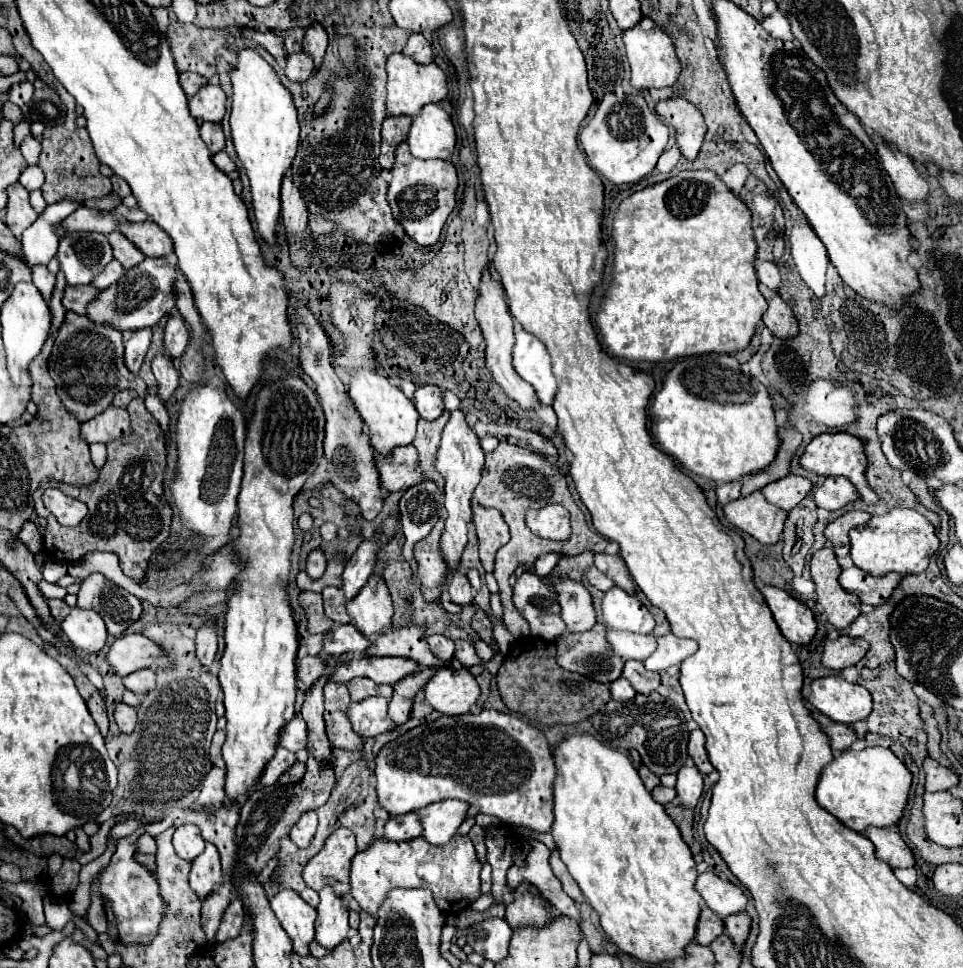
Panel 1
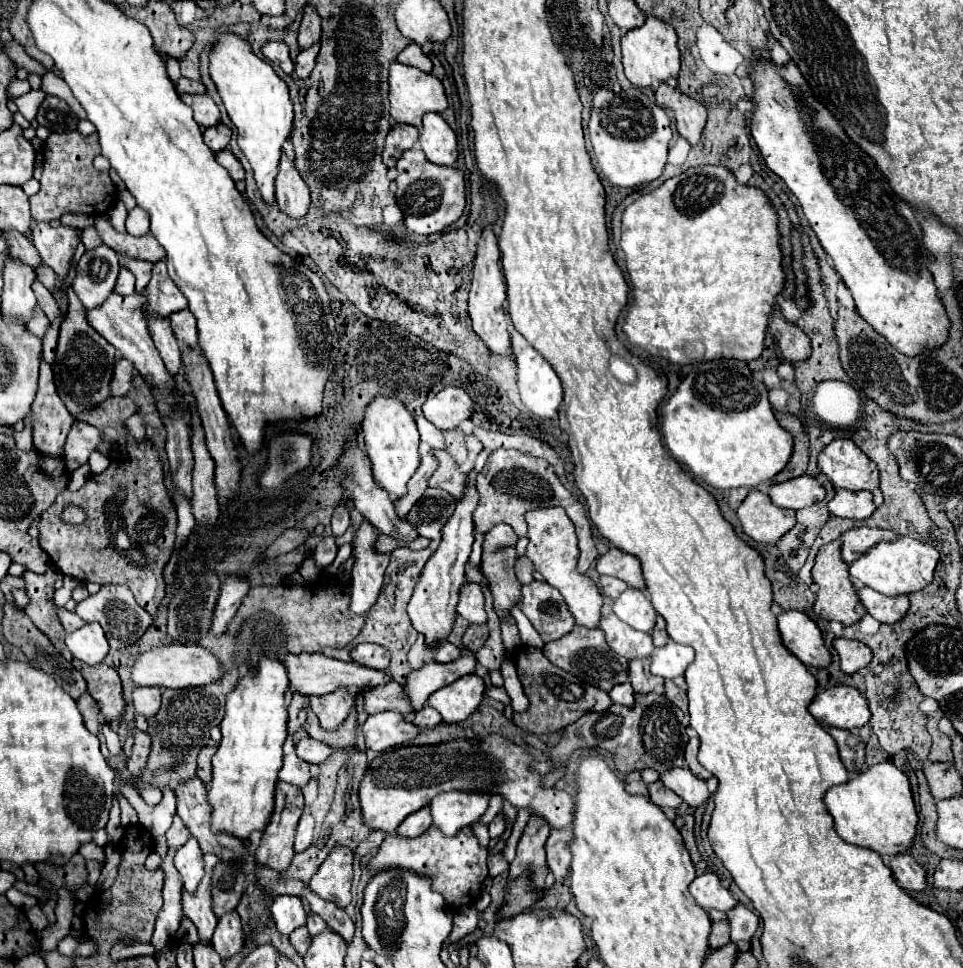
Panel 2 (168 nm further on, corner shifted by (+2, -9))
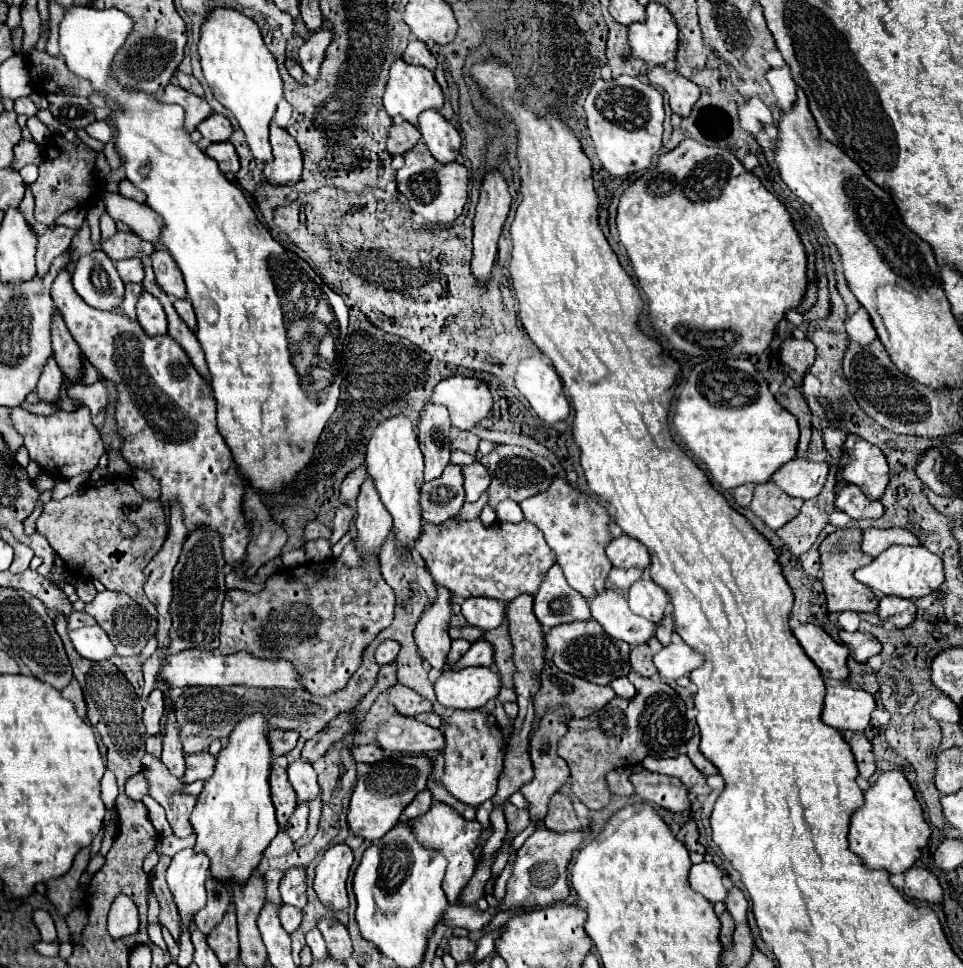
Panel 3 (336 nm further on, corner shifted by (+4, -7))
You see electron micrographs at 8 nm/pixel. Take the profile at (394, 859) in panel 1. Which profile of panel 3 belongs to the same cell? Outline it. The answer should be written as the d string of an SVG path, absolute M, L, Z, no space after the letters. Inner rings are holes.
M433 802L431 812L427 812L427 816L421 816L419 820L411 820L409 824L411 824L411 830L413 830L413 834L415 834L415 838L421 846L439 850L447 858L447 868L445 878L442 881L442 888L451 904L457 902L459 896L463 894L463 888L469 884L469 880L471 880L471 876L475 874L475 868L477 868L477 858L473 856L473 850L477 848L479 838L481 838L481 824L465 820L451 806L441 804L441 802Z

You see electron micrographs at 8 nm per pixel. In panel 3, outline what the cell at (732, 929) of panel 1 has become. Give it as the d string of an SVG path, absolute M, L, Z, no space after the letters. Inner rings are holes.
M733 886L729 890L729 896L725 900L725 906L727 906L729 914L733 916L733 922L735 924L747 922L747 908L749 908L749 904L747 904L747 900L745 900L745 896L743 896L743 892L739 888Z

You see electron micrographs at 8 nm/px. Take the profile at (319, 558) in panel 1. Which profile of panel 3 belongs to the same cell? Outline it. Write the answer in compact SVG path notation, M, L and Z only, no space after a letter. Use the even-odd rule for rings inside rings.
M341 504L337 508L337 514L335 514L335 520L333 520L333 530L331 530L331 538L329 538L329 544L335 546L345 534L347 534L347 528L349 528L349 522L353 518L353 510L345 504Z

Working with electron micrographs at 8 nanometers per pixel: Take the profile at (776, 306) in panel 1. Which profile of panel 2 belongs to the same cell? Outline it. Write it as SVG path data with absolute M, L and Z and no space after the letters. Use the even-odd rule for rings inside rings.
M771 316L769 320L769 334L773 334L777 346L779 346L779 354L785 362L801 362L805 358L809 358L811 354L811 342L809 338L803 334L801 328L797 328L795 324L783 320L781 316Z

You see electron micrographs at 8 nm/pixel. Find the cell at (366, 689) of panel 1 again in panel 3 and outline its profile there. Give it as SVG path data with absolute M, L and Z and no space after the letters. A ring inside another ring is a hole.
M393 684L387 688L387 698L389 704L395 706L395 710L403 716L417 716L421 712L429 712L431 710L431 702L425 700L423 696L419 696L417 692L413 692L411 688L403 686L403 684Z

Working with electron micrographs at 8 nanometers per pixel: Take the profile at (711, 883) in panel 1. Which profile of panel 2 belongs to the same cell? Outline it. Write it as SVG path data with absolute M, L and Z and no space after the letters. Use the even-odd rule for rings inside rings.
M705 872L705 874L699 874L691 886L691 896L695 898L695 902L703 908L703 910L721 910L721 912L727 912L731 910L737 900L729 894L727 888L721 886L717 874L713 872Z

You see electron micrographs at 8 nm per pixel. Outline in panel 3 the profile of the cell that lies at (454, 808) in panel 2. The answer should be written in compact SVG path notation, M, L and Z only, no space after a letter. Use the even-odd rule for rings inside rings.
M455 710L447 716L445 740L445 770L439 778L443 788L473 808L491 800L497 790L497 778L503 770L503 732L497 726L495 716L481 710Z

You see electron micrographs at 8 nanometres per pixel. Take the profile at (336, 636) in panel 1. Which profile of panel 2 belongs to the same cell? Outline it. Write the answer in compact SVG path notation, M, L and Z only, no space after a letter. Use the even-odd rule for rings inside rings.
M359 644L357 648L351 650L351 656L357 664L377 668L377 670L385 670L391 662L389 650L379 644Z

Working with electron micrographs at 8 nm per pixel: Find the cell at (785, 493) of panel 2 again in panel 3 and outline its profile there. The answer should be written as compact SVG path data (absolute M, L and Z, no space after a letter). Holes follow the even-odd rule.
M795 458L781 466L773 474L773 482L791 498L801 498L801 500L811 500L819 496L821 488L825 486L829 472L827 462L811 462L803 458Z

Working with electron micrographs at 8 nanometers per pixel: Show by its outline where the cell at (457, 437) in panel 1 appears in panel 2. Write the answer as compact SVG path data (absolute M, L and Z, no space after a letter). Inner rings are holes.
M469 480L469 486L465 488L465 498L457 504L453 516L445 524L441 544L439 544L437 552L425 564L421 578L415 586L413 598L407 606L413 628L425 636L427 646L441 646L441 642L453 630L455 616L457 616L457 612L455 612L457 598L459 598L461 586L465 584L465 566L467 566L467 560L471 554L471 544L473 544L473 518L471 518L471 514L477 506L477 500L479 500L479 494L477 494L475 482Z

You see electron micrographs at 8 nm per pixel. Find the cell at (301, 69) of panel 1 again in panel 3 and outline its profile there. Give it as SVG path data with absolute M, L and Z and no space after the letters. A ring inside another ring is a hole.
M317 30L301 48L299 48L299 64L311 80L317 80L319 66L323 62L323 50L331 42L331 30Z

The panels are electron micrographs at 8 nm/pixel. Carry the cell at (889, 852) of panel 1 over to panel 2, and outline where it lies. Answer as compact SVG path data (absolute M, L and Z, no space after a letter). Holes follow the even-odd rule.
M897 854L891 860L891 872L903 890L921 892L927 888L925 870L909 854Z

